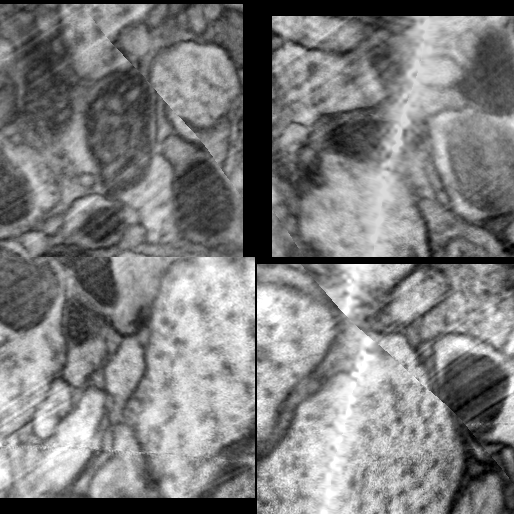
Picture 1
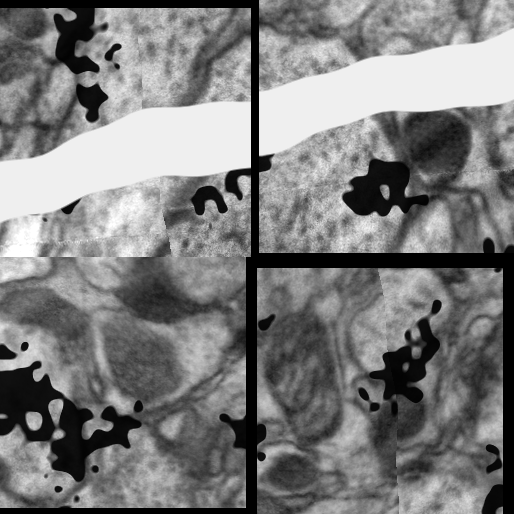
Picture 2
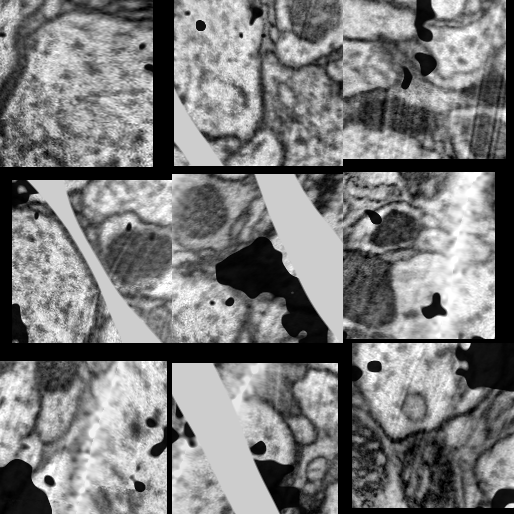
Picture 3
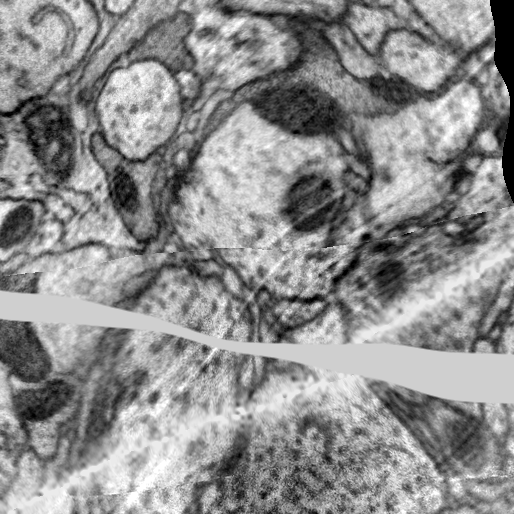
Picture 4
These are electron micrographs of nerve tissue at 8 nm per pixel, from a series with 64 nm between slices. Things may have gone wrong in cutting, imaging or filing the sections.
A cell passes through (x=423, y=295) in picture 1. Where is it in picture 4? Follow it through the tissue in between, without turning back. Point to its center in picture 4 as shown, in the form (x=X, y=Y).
(x=325, y=335)

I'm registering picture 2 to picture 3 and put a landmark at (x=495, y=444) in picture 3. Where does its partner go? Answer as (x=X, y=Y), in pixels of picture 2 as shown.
(x=366, y=314)

